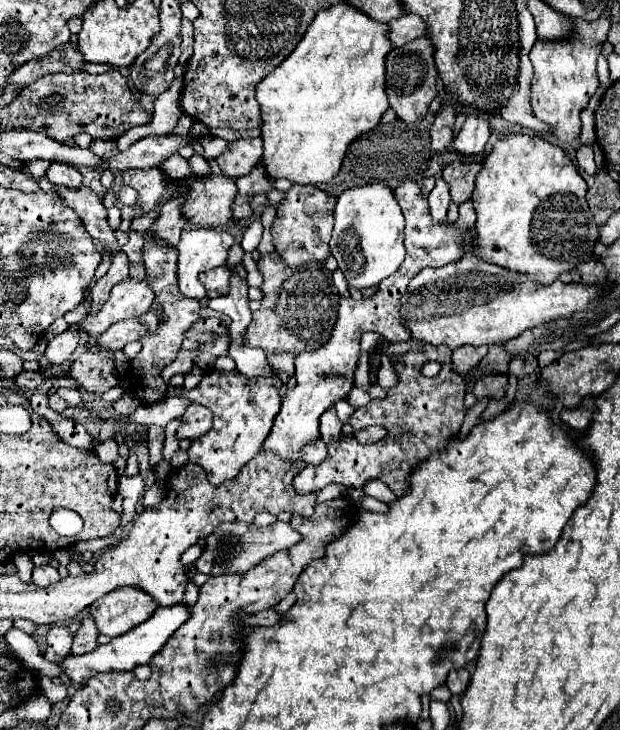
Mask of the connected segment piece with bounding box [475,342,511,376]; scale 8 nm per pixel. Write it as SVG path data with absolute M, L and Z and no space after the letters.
M491 344L487 356L479 362L479 368L475 370L475 376L479 372L505 372L505 364L511 362L511 354L507 354L505 344Z

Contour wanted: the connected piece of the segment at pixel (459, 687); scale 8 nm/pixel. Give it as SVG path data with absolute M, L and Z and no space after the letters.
M461 668L461 670L453 670L453 672L449 674L449 678L447 678L447 682L445 682L445 684L447 684L447 688L449 688L453 694L461 696L461 694L465 692L467 684L469 684L469 678L471 678L469 670Z

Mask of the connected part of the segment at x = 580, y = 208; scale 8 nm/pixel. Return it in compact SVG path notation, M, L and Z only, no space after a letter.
M511 134L499 142L495 142L491 154L485 158L479 174L477 174L477 180L475 180L475 190L473 190L473 208L475 208L475 214L477 214L477 224L475 224L475 230L477 230L477 250L481 254L481 258L485 262L491 262L491 264L497 264L497 266L503 266L507 270L515 270L515 272L527 272L529 276L533 276L537 282L541 284L551 284L561 272L567 272L567 270L573 270L577 268L579 264L587 262L591 256L593 256L593 246L599 238L599 230L597 226L593 224L593 218L591 218L591 210L585 202L585 194L587 194L587 182L583 180L583 176L579 174L577 166L573 164L573 160L565 154L565 150L557 144L551 144L547 140L543 140L541 136L537 134Z

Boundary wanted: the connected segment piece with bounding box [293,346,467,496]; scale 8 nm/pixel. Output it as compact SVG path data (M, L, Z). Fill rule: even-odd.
M423 346L423 350L413 350L405 354L403 362L393 364L397 374L397 384L387 388L385 398L373 398L367 406L359 406L349 424L353 430L363 430L365 426L383 426L387 436L375 444L359 444L353 434L341 436L335 442L329 442L329 454L319 466L305 466L295 478L293 486L299 494L319 492L331 482L361 488L367 480L383 480L397 496L407 492L407 476L411 470L423 462L431 452L443 450L453 438L465 416L465 382L459 374L455 374L451 366L451 350L449 346ZM429 360L441 364L437 376L427 378L421 374L421 366Z

